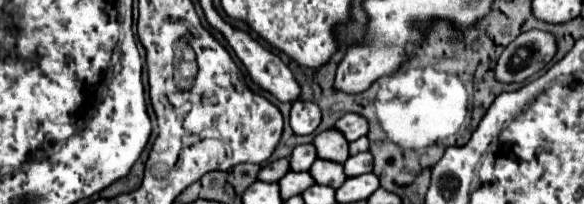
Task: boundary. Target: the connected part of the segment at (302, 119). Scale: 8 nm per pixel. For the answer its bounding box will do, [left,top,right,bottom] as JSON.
[290,100,320,134]

